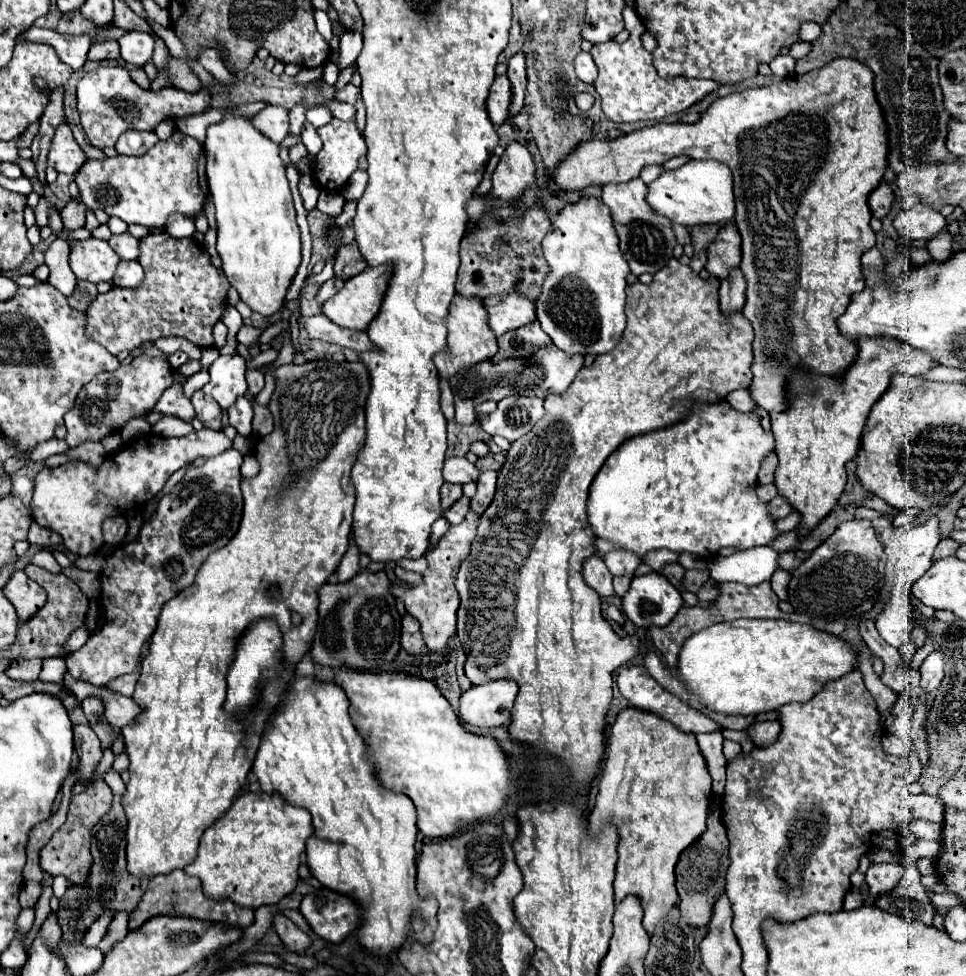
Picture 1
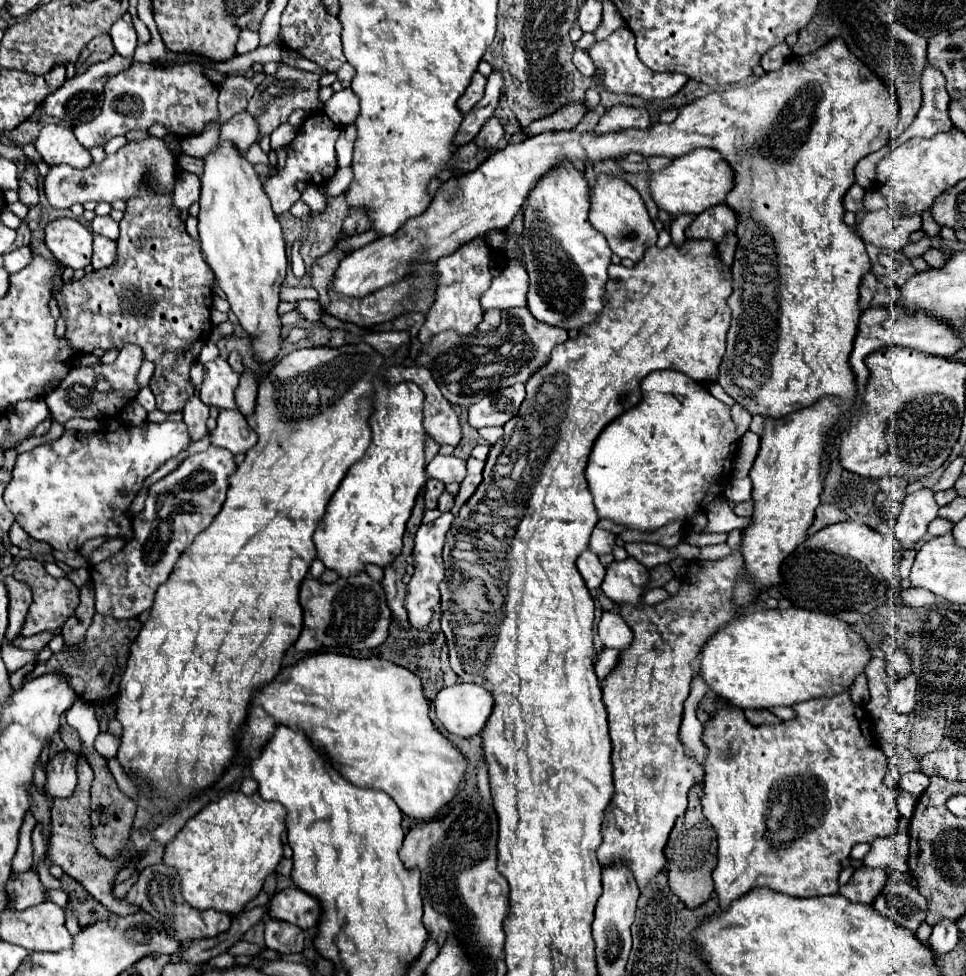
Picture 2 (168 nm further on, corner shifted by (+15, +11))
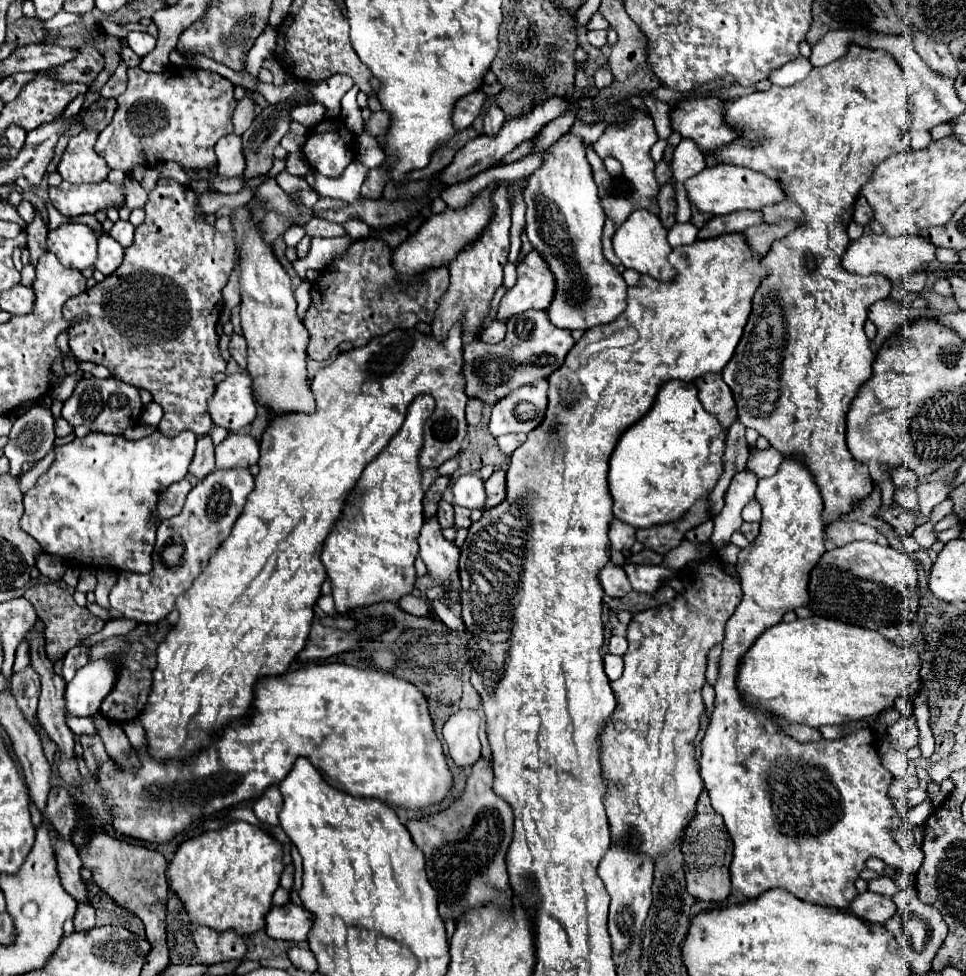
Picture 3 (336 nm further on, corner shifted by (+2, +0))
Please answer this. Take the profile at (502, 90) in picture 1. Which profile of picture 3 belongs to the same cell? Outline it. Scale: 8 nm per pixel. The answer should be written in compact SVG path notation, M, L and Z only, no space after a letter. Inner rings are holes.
M474 91L470 95L464 95L456 101L454 105L454 115L452 115L452 123L454 129L466 129L472 125L472 121L480 115L482 107L486 103L486 95L482 91Z

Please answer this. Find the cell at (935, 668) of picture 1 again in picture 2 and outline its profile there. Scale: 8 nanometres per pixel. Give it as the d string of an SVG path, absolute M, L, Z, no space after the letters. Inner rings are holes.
M913 672L905 678L899 678L893 686L893 694L891 694L887 708L893 712L909 714L915 706L915 688L917 688L917 678Z

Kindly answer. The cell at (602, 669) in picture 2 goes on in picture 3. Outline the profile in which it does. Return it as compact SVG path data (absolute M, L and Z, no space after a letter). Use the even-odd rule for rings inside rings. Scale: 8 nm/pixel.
M604 655L604 669L606 669L606 675L608 679L618 679L622 675L622 669L624 669L624 661L622 657L618 655Z

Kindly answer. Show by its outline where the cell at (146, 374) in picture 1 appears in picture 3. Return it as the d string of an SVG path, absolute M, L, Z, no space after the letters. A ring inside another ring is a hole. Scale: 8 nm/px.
M116 377L108 379L80 379L74 393L64 401L62 417L72 425L86 425L90 431L102 431L102 433L118 433L122 435L128 427L136 427L142 415L142 401L138 395L138 389L122 383Z

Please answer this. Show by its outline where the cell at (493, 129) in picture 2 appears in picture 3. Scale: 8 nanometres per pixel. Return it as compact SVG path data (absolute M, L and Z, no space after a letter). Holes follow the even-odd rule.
M492 103L488 107L486 117L484 117L484 133L486 135L496 135L500 131L500 127L504 125L504 121L506 121L506 117L504 117L502 109L496 103Z

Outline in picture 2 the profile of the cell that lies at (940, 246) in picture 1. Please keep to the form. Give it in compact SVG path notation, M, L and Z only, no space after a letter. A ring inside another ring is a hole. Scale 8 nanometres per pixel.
M929 248L929 250L923 254L923 260L925 260L929 266L935 266L935 268L939 268L939 266L945 264L945 256L943 256L941 250L937 250L937 248Z

